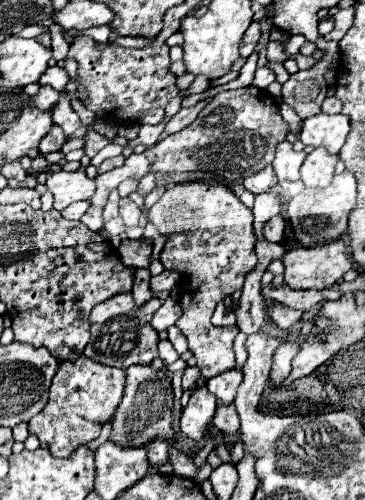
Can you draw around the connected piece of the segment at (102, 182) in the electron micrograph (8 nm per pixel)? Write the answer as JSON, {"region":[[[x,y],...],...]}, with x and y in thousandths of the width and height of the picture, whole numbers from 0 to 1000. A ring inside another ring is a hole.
{"region":[[[655,176],[600,184],[545,232],[501,260],[458,272],[436,288],[403,296],[386,308],[359,308],[332,336],[271,348],[260,356],[266,380],[249,396],[255,412],[282,416],[304,380],[315,380],[348,356],[392,356],[408,344],[584,344],[616,360],[655,360],[704,348],[748,324],[753,292],[797,264],[792,248],[764,228],[759,204],[710,176]]]}

